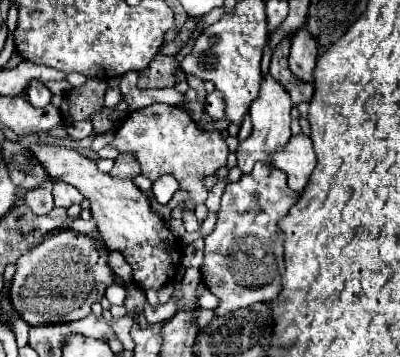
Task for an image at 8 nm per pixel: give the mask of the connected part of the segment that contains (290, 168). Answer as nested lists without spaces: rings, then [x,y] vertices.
[[[305,134],[291,136],[287,146],[273,154],[273,166],[287,174],[287,184],[291,190],[303,192],[309,182],[309,174],[315,168],[311,138]]]

